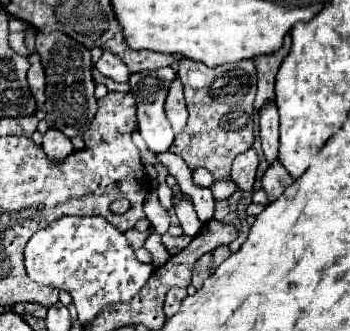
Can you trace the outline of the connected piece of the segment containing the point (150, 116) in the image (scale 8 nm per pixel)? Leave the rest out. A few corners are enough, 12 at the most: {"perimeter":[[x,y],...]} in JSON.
{"perimeter":[[167,66],[129,78],[139,134],[165,152],[173,130],[165,98],[177,72]]}

